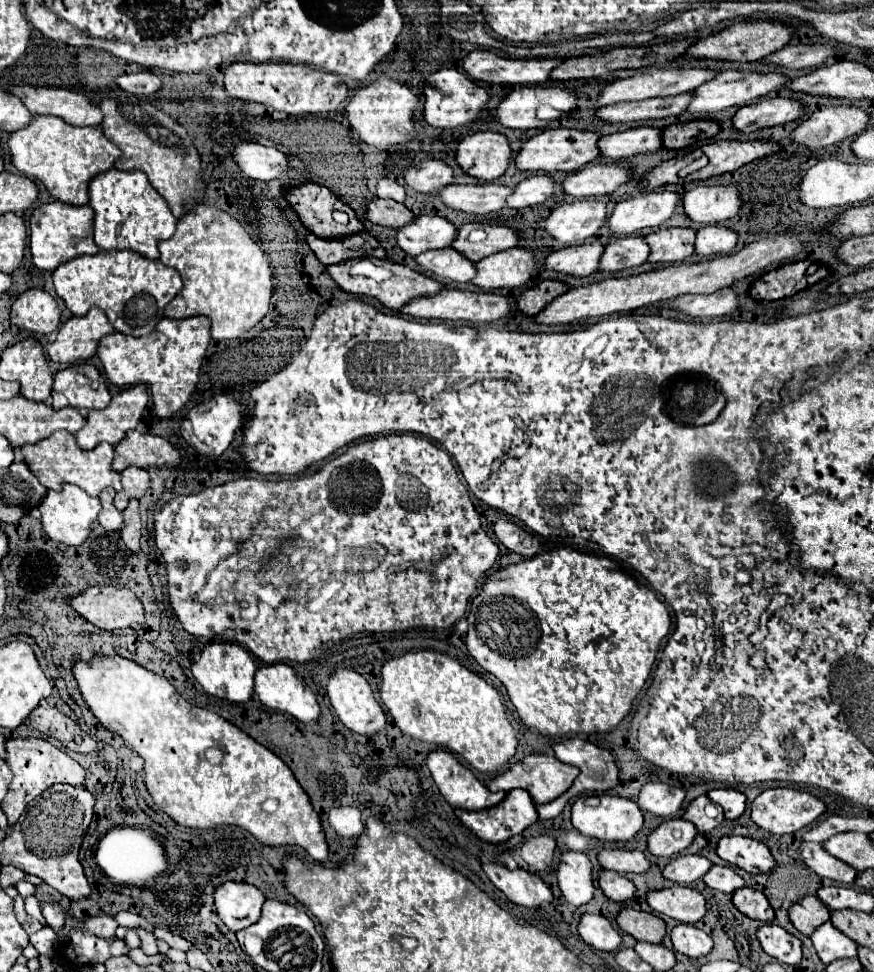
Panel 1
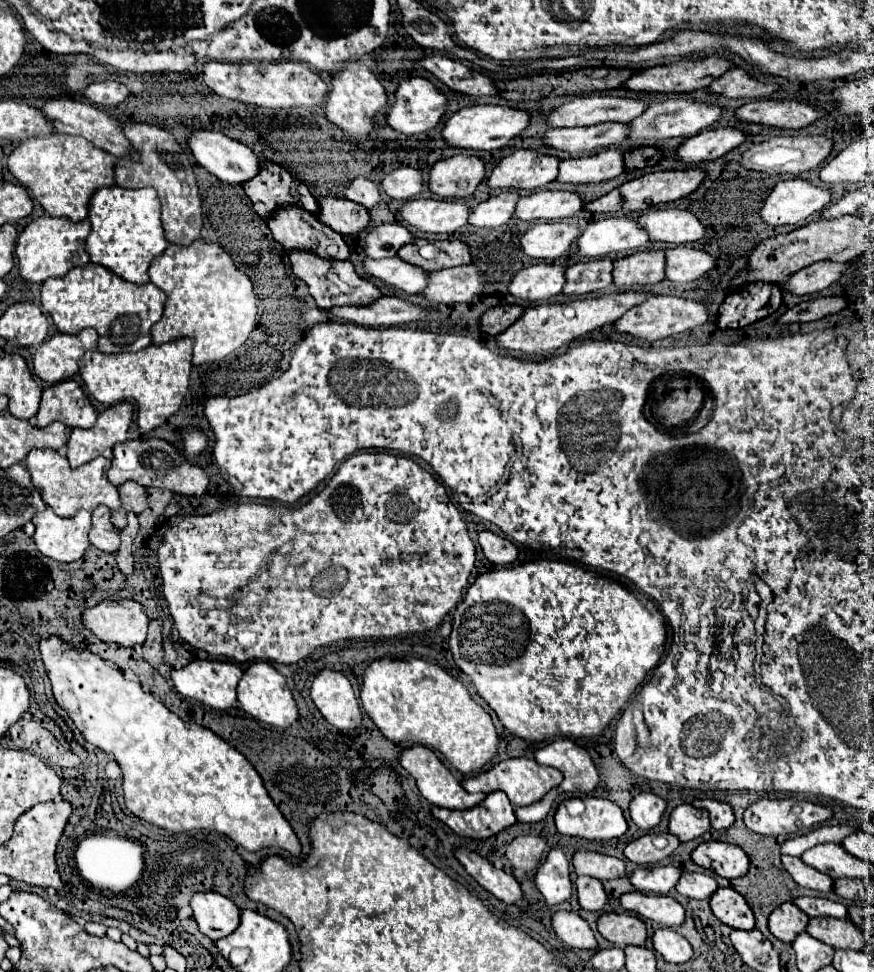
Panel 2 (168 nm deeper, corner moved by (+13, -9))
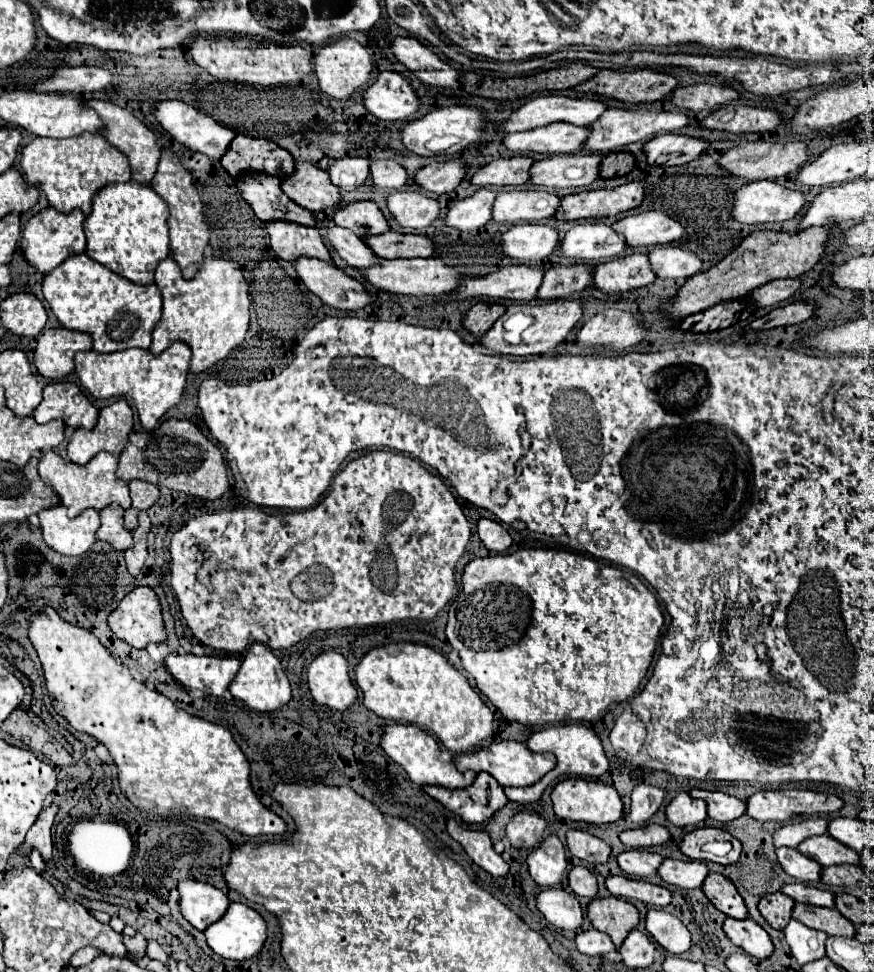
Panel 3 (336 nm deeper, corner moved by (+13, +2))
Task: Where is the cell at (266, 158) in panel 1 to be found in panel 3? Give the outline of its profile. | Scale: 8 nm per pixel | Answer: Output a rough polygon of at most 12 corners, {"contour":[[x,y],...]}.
{"contour":[[180,102],[154,104],[156,122],[180,144],[220,160],[234,130]]}

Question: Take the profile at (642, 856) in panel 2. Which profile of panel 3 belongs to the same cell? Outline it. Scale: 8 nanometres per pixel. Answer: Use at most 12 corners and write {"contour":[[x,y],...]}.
{"contour":[[658,824],[624,830],[622,844],[628,848],[650,848],[670,838]]}

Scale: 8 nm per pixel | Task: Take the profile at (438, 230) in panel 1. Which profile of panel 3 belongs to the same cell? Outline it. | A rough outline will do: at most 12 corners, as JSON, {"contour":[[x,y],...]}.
{"contour":[[370,200],[336,210],[332,220],[360,238],[388,230]]}

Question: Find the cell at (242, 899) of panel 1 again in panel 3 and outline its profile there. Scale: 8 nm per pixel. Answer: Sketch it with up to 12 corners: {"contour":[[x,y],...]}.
{"contour":[[198,880],[178,882],[180,912],[196,930],[220,920],[224,892]]}

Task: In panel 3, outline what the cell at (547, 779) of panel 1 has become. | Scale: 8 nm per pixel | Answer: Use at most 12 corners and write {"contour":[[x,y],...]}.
{"contour":[[500,740],[458,754],[460,772],[486,770],[500,786],[530,786],[556,766],[548,752]]}

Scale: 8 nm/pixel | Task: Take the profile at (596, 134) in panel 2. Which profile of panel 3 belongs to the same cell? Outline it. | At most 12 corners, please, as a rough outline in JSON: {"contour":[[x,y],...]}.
{"contour":[[554,122],[506,134],[514,154],[574,154],[586,126]]}

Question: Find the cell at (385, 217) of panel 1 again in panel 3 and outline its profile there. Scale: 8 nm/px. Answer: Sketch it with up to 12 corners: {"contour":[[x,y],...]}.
{"contour":[[294,166],[282,192],[310,212],[340,202],[328,172]]}

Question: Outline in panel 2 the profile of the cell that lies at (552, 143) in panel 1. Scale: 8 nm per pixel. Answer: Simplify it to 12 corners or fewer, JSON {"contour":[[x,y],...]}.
{"contour":[[516,149],[492,169],[496,189],[538,189],[558,157]]}

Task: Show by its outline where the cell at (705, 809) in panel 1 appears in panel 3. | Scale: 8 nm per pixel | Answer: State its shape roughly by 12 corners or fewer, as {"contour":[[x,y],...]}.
{"contour":[[680,792],[666,806],[674,826],[698,826],[706,802]]}

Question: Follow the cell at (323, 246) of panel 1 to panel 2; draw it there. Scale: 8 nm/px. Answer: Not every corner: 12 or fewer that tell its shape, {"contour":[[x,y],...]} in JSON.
{"contour":[[298,207],[268,219],[274,239],[288,251],[314,251],[350,259],[342,235]]}

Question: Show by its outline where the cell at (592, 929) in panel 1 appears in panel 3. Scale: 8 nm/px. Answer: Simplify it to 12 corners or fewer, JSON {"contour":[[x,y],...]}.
{"contour":[[562,888],[538,892],[536,906],[556,928],[578,930],[582,908]]}

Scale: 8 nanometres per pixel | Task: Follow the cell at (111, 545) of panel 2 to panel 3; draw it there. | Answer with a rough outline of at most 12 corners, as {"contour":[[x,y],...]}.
{"contour":[[112,504],[100,512],[98,538],[114,550],[132,548],[124,510]]}

